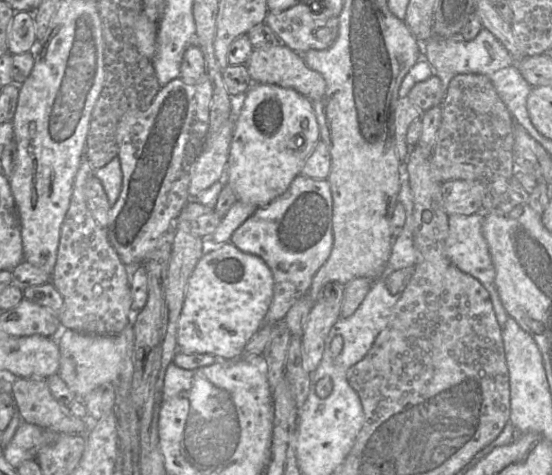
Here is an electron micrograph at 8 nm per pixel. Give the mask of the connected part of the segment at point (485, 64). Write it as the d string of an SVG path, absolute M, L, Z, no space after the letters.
M482 28L479 34L469 42L460 37L432 37L422 43L422 59L426 60L434 75L443 81L450 81L459 74L481 74L490 77L495 72L515 64L507 49L487 29Z

